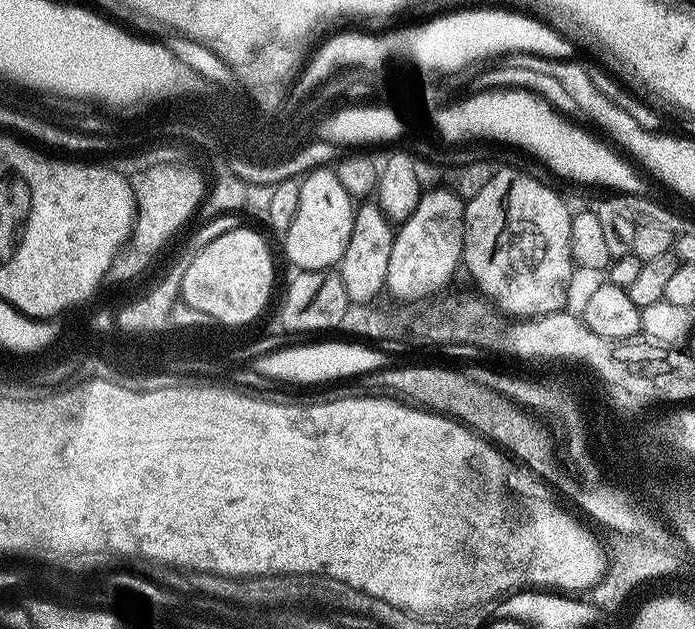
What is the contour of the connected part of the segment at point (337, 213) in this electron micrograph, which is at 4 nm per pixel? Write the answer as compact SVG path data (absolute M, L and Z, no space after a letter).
M313 167L299 185L297 212L282 236L284 252L293 269L306 272L335 269L342 254L346 254L346 242L350 242L354 230L354 198L346 192L331 167Z

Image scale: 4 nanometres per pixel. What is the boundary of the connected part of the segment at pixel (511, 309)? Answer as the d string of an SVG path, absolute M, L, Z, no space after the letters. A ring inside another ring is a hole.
M497 167L494 178L464 205L463 267L468 267L469 274L481 285L478 286L500 306L501 313L509 312L509 317L527 318L561 311L567 305L564 303L572 284L573 215L573 209L568 209L567 202L550 185L535 180L528 172Z

